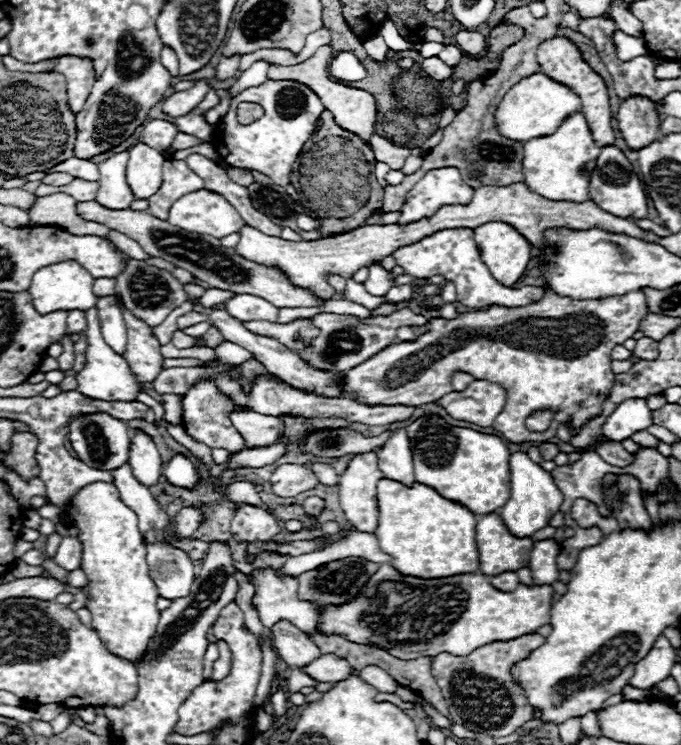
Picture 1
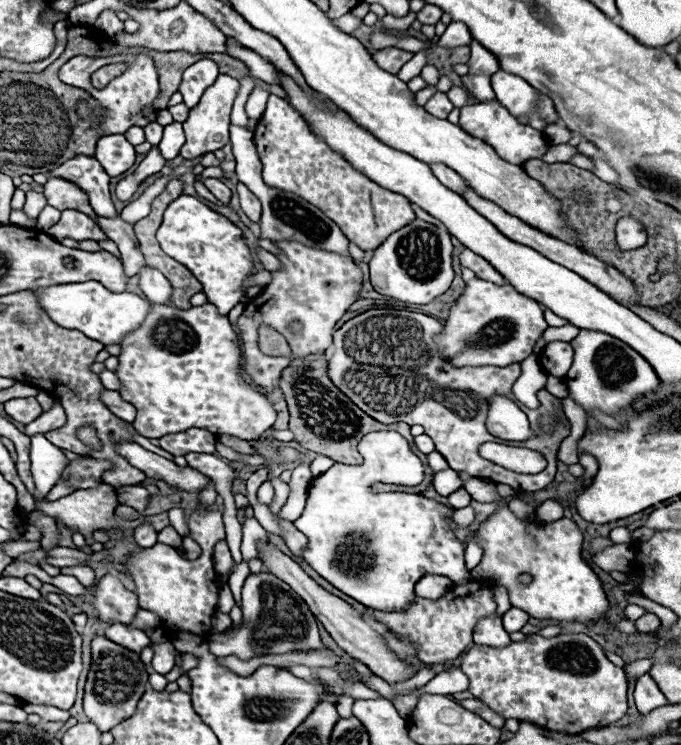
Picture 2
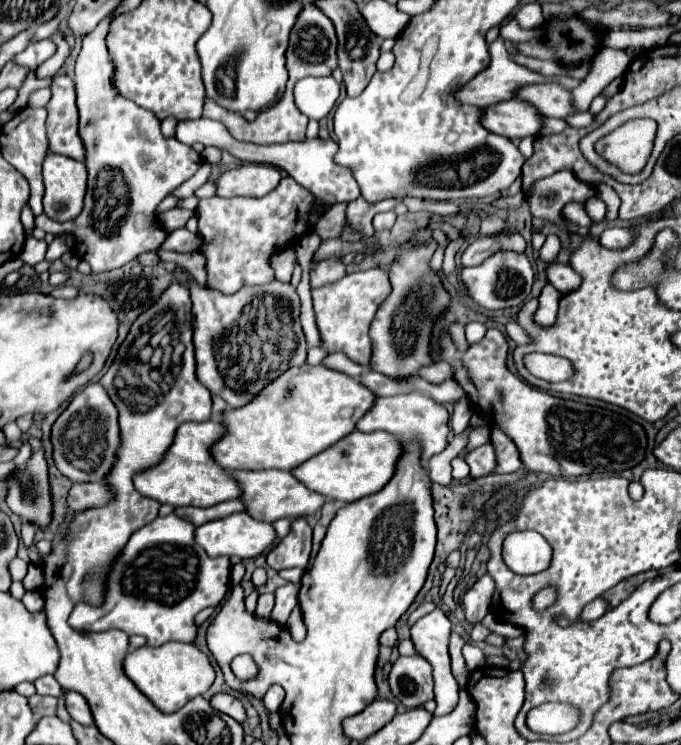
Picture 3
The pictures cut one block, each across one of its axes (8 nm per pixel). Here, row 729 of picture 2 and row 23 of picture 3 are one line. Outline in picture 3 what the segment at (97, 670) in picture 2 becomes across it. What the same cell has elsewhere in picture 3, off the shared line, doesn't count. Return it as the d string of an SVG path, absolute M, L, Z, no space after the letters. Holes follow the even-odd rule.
M112 14L104 18L92 32L88 32L82 40L82 50L76 58L76 106L80 114L80 138L84 144L84 166L88 170L88 190L84 196L84 210L78 218L70 222L54 222L48 216L40 214L36 218L36 226L50 234L72 234L76 240L76 254L80 260L86 260L92 266L92 272L106 272L112 268L122 268L138 254L156 251L168 238L168 230L160 226L156 208L158 204L172 194L182 182L192 178L202 164L202 156L194 152L190 146L178 142L174 136L164 138L160 132L160 120L150 112L140 108L136 102L124 98L114 86L114 66L110 58L110 50L106 46L106 36L110 32Z

